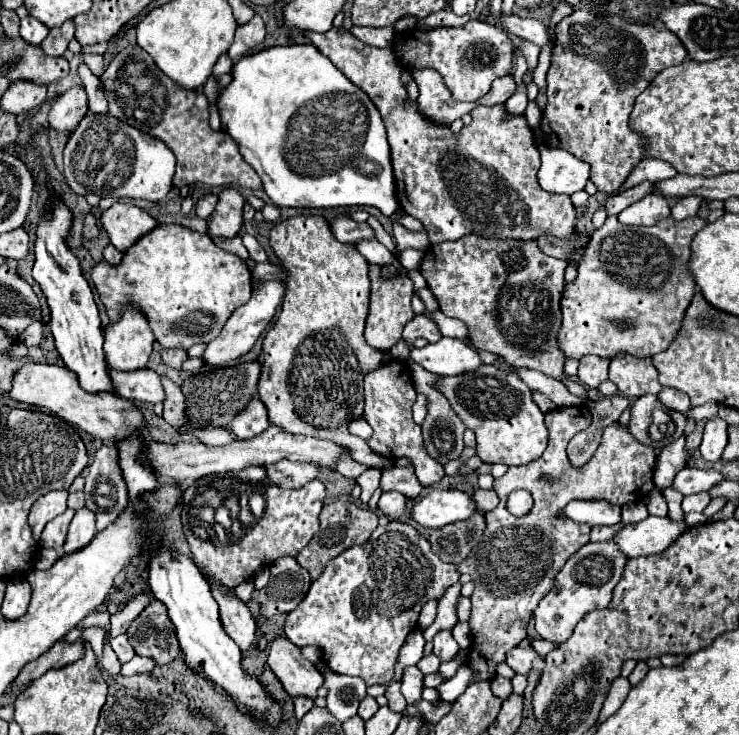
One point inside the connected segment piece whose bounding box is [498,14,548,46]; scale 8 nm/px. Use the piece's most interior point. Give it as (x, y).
(528, 28)

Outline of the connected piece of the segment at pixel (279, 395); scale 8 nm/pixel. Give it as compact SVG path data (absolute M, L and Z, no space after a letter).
M294 216L276 224L270 230L270 246L278 256L282 268L288 272L282 310L278 314L278 320L266 332L262 340L262 354L258 358L262 362L258 396L268 408L270 422L288 434L338 442L340 446L350 448L352 458L360 464L390 468L382 456L376 458L376 454L362 438L348 432L348 424L360 418L364 412L364 376L392 358L390 354L374 350L364 340L364 324L370 302L368 260L350 244L338 242L330 232L330 224L322 216Z

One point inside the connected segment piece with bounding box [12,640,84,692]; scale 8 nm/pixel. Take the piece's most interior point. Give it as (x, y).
(60, 654)

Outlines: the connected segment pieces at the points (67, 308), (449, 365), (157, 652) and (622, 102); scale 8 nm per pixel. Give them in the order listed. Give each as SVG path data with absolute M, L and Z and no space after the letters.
M54 200L54 208L50 208L36 234L36 262L34 262L34 270L32 276L34 280L40 284L50 312L52 312L52 336L56 340L56 350L64 362L64 366L68 370L72 370L78 376L78 382L84 390L88 390L90 394L98 394L98 392L110 392L116 394L112 382L110 382L110 368L102 350L102 330L100 330L100 316L98 316L98 308L94 304L94 296L90 290L90 284L84 280L82 272L80 272L80 264L78 258L70 252L70 248L66 246L66 238L72 226L72 214L70 210L60 202Z
M442 336L434 344L426 344L424 348L412 348L408 362L416 362L438 376L456 376L476 370L482 364L474 348L470 348L462 340L446 336Z
M152 600L142 614L138 614L126 636L130 638L130 644L138 656L152 658L158 666L170 664L180 654L178 638L166 606L158 600Z
M576 10L556 24L556 48L552 52L550 70L546 74L546 108L544 118L544 142L550 148L562 148L576 158L590 164L590 180L604 194L614 192L630 174L630 170L642 160L646 152L646 138L630 130L630 112L636 96L668 66L676 66L686 58L686 48L670 30L656 30L650 24L632 24L622 16L594 16L588 10Z

